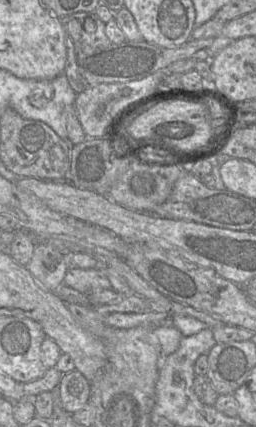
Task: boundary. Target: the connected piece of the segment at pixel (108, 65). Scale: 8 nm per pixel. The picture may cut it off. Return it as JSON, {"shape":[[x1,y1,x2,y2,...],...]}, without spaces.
{"shape":[[71,19,67,23,65,33,68,33,73,40,79,72,90,86,140,80,159,70,165,70,170,64,183,59,211,60,217,53,233,42,230,38,219,35,198,40,190,39,180,46,171,48,150,44,145,40,129,41,127,39,121,43,111,42,106,47,92,47,83,42,82,25,77,19]]}

